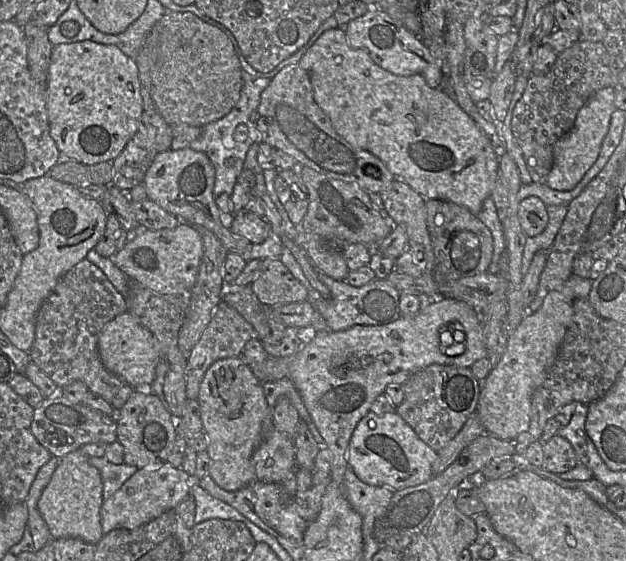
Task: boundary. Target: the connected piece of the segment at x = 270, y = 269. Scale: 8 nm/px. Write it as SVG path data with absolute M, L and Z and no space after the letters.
M265 258L257 278L250 284L259 301L268 306L308 300L307 289L277 258Z

